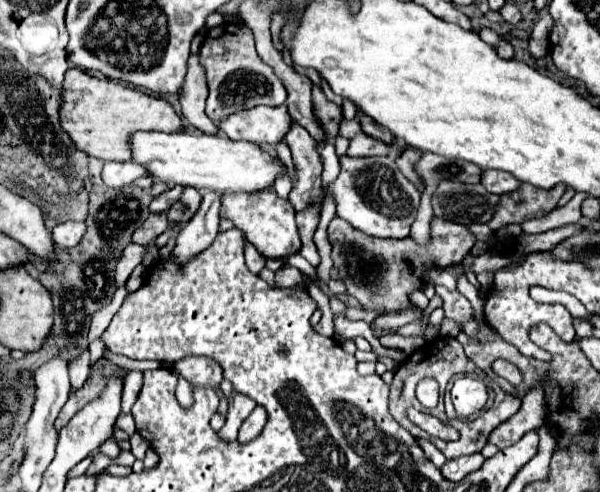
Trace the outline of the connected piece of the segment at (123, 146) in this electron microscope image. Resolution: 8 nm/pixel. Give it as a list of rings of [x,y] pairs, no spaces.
[[[70,68],[62,82],[62,102],[60,102],[60,126],[70,136],[76,150],[100,160],[130,160],[128,136],[138,130],[158,130],[158,132],[178,132],[182,130],[182,120],[174,108],[158,98],[138,92],[134,88],[124,88],[114,80],[98,80],[80,68]]]

